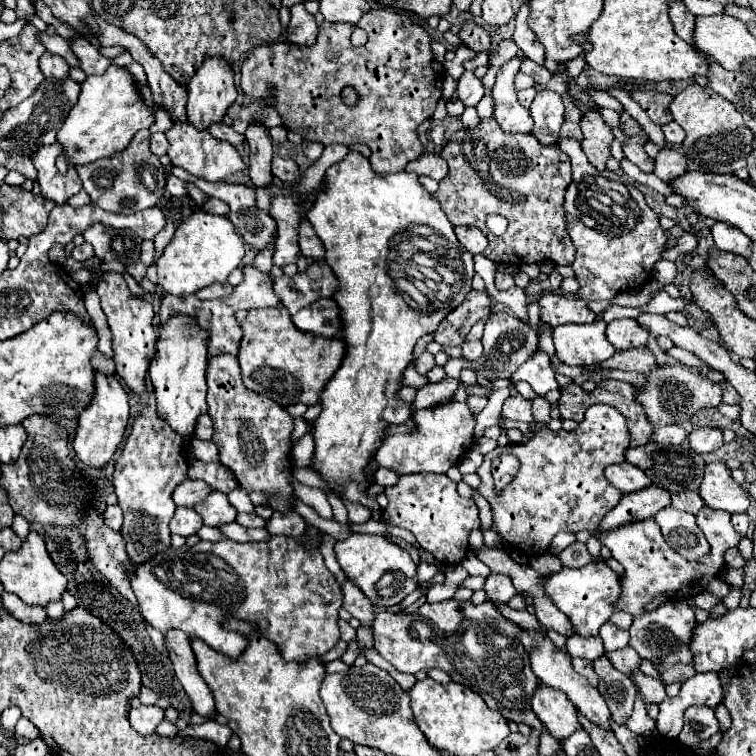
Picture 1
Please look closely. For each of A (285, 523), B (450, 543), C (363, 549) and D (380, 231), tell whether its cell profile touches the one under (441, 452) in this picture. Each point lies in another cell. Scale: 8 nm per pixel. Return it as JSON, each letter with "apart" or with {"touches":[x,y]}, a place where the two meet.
{"A":"apart","B":{"touches":[422,472]},"C":"apart","D":{"touches":[379,447]}}

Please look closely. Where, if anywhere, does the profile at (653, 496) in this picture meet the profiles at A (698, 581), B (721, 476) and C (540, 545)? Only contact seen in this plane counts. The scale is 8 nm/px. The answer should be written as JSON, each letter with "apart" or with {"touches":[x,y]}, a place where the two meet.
{"A":{"touches":[625,524]},"B":"apart","C":{"touches":[607,512]}}

